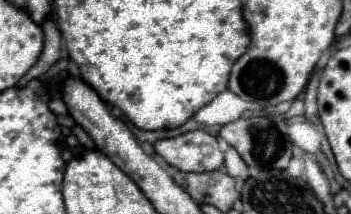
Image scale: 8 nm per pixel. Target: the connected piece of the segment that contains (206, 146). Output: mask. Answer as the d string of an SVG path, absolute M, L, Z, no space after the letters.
M191 130L175 138L157 140L155 152L183 172L209 172L223 164L217 138L205 130Z

